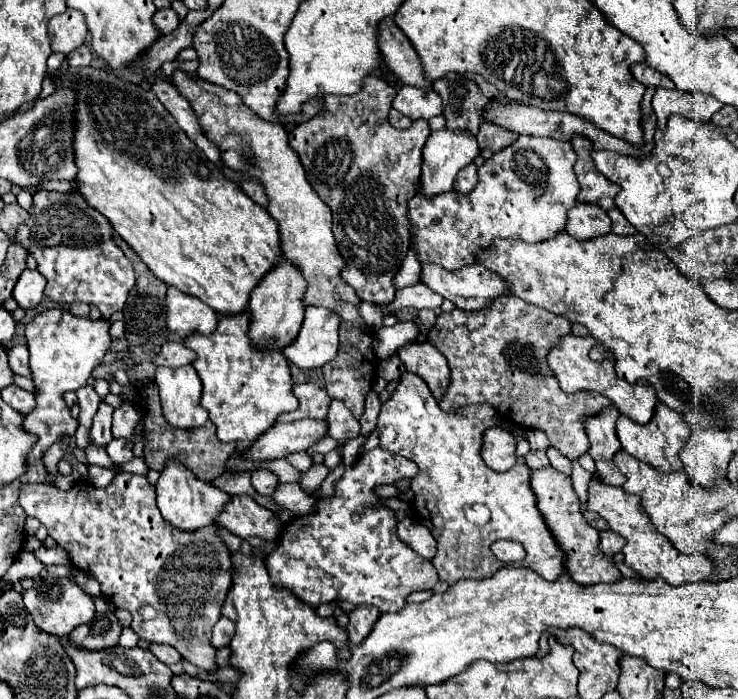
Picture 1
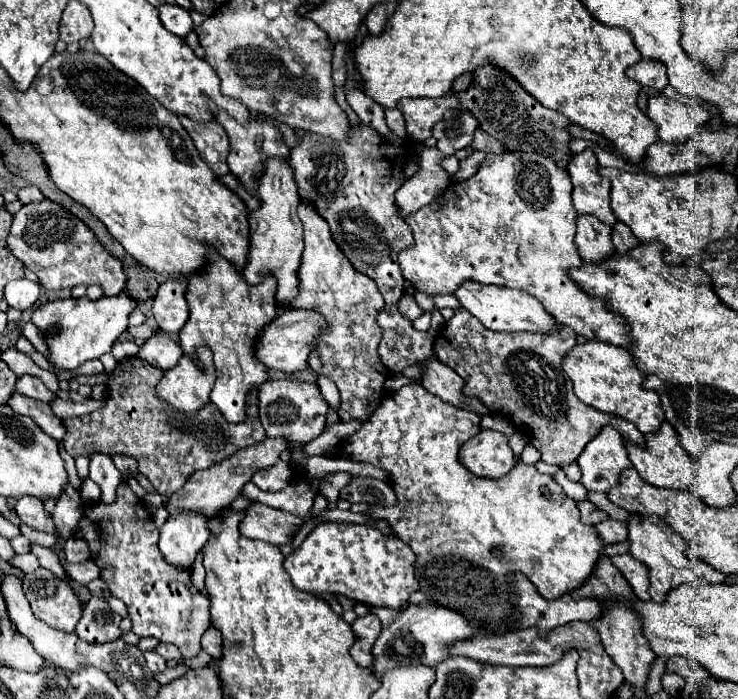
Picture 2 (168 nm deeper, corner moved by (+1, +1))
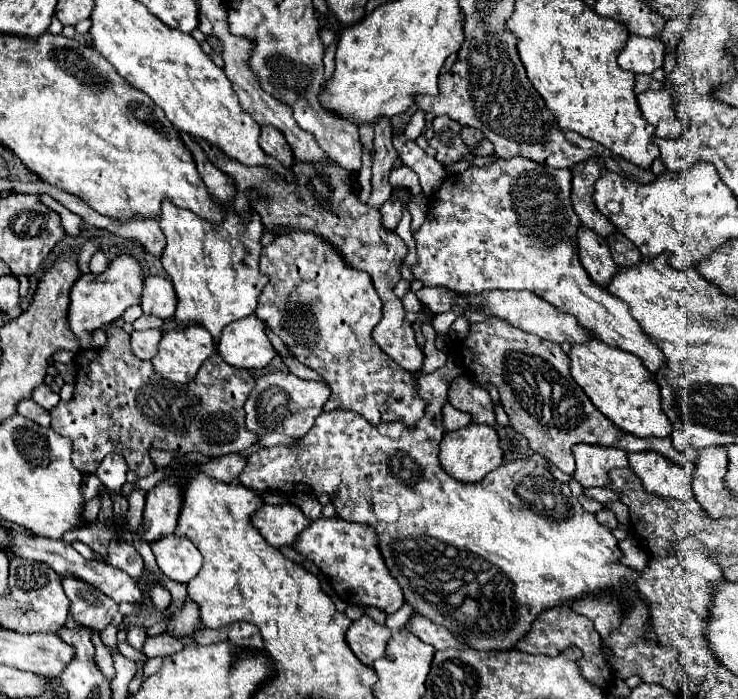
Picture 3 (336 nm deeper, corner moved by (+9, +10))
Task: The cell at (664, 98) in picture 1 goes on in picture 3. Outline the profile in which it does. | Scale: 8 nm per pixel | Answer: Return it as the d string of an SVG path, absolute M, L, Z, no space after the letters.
M667 88L647 90L637 96L643 116L655 126L655 136L659 138L679 138L685 130L683 122L677 118L673 108L673 96Z

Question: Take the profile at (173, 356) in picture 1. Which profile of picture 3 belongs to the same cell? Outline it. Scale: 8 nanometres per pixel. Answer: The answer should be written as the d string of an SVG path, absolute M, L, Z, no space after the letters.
M133 330L131 332L131 350L141 360L151 360L157 352L161 340L161 330Z

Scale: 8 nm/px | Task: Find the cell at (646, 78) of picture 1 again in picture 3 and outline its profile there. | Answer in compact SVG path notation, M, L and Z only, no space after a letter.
M629 34L623 52L617 56L617 62L623 70L631 70L635 74L651 74L663 66L663 58L665 44L661 40Z

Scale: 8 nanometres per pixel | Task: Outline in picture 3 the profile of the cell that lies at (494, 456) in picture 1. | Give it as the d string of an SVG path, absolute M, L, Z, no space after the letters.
M469 424L465 428L445 432L441 440L441 450L439 450L439 462L443 470L453 476L459 482L479 482L489 474L491 470L499 468L503 462L503 450L499 448L499 436L495 428L487 424Z

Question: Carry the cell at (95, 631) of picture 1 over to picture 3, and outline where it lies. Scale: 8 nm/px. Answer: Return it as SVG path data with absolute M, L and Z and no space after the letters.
M61 576L61 582L67 598L71 600L73 620L85 628L101 632L115 616L117 604L97 588L91 588L91 584L75 576Z

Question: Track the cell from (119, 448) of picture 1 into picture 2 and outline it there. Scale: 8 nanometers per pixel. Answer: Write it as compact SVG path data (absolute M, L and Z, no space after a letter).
M115 455L113 457L115 467L121 471L123 477L127 477L129 473L137 473L137 461L135 457L127 457L127 455Z

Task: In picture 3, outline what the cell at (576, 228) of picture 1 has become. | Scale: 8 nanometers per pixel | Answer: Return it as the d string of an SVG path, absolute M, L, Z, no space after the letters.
M583 226L579 228L577 242L579 242L581 264L587 270L587 274L591 276L591 280L599 286L607 286L609 280L613 280L613 276L619 270L611 258L607 242Z

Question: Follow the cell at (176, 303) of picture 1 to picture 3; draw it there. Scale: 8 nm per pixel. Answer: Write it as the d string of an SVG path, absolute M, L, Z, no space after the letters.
M147 276L141 308L143 308L143 314L153 314L163 320L171 318L177 308L177 296L175 296L173 284L161 276Z

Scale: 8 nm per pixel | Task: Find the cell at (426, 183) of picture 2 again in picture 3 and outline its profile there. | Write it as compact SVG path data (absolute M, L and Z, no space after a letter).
M403 190L403 192L397 196L397 200L389 200L389 202L385 202L385 204L379 208L383 228L387 228L387 230L395 230L395 228L397 228L397 224L399 224L399 220L401 220L401 204L403 204L405 198L407 198L407 190Z

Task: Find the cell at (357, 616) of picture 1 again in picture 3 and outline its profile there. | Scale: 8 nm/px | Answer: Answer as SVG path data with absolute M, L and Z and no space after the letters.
M369 616L359 618L347 630L349 648L369 668L373 666L373 662L377 658L381 658L385 654L385 646L387 646L389 638L391 638L389 628L377 624Z

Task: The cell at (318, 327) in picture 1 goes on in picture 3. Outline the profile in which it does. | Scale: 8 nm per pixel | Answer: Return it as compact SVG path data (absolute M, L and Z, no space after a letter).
M255 314L223 328L217 344L219 356L233 368L265 368L277 352L265 334L265 322Z

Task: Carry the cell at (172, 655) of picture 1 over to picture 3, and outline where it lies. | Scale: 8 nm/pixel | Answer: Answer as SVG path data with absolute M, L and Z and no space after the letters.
M167 632L159 634L159 636L153 636L153 638L147 638L147 642L143 644L143 654L147 658L155 658L155 656L169 656L169 654L175 654L183 648L183 642L175 640L175 636L167 636Z

